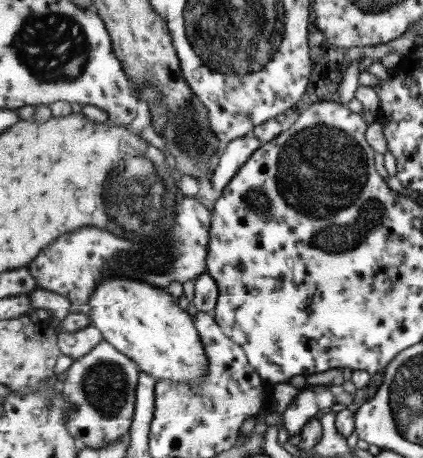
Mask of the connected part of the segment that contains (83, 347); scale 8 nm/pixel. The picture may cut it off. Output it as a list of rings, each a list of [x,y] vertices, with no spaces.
[[[95,325],[78,330],[65,331],[57,333],[57,339],[61,350],[72,359],[89,354],[103,339],[103,333]]]

